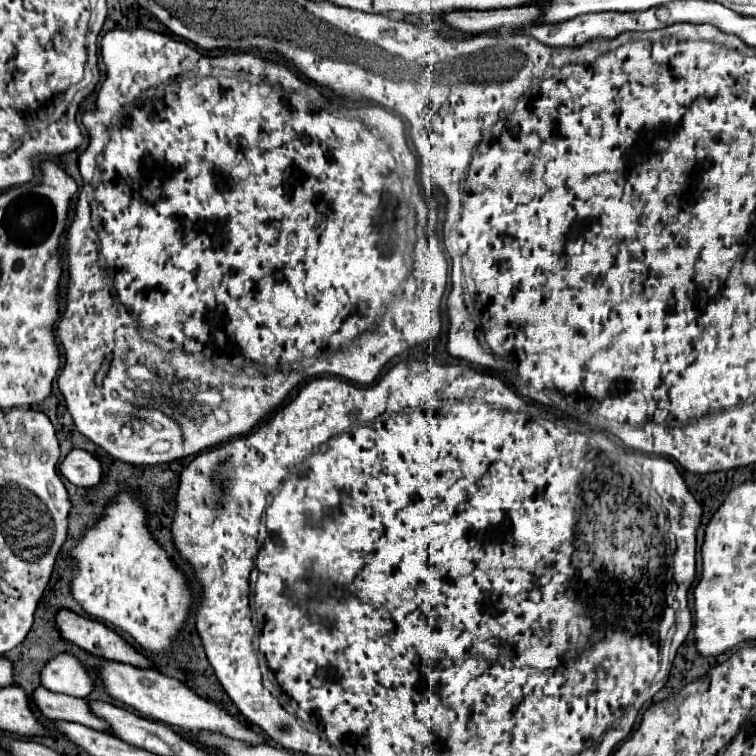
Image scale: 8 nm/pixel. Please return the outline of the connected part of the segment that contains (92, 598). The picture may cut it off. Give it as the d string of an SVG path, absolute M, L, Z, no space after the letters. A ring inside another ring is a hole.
M122 491L114 503L110 503L104 511L104 517L86 529L84 537L72 551L78 569L72 581L72 595L74 599L92 615L100 617L102 621L124 629L130 633L144 649L154 653L166 653L174 645L178 631L182 629L188 609L194 603L194 593L186 577L174 569L166 551L152 539L148 529L148 515L138 499L132 499L130 491Z

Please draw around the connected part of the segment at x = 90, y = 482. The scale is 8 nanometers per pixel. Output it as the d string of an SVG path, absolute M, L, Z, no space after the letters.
M72 449L66 459L60 463L60 473L76 487L92 489L102 479L100 461L82 449Z

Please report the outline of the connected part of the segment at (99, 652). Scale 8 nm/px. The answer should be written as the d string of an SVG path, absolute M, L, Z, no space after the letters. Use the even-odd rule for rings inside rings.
M68 609L58 611L56 615L58 629L62 637L84 651L102 657L102 659L112 659L112 661L122 661L140 669L152 669L154 663L138 653L130 643L126 643L114 629L106 627L104 623L96 619L86 619L80 617Z

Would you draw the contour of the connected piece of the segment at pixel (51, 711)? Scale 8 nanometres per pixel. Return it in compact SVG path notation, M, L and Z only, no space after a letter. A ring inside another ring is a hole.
M38 687L34 691L34 703L42 711L42 715L52 721L80 723L84 727L110 733L110 725L106 725L106 721L90 713L90 705L86 699L78 699L78 697L48 691L46 687Z

